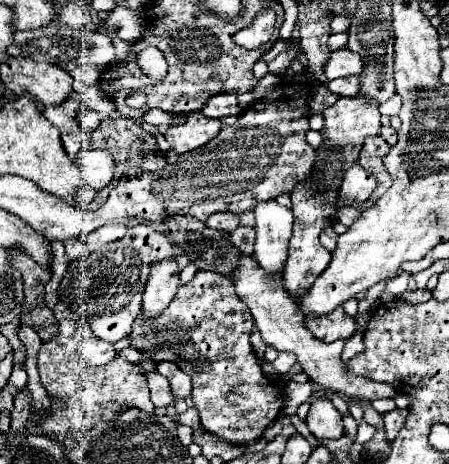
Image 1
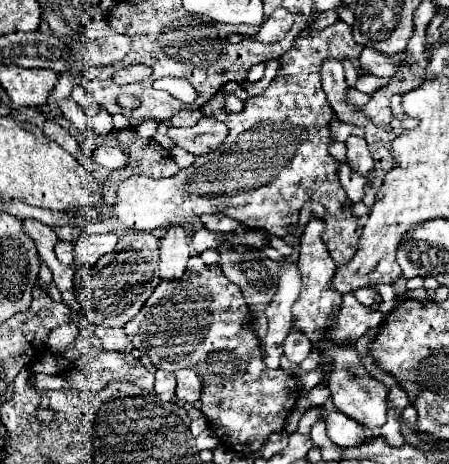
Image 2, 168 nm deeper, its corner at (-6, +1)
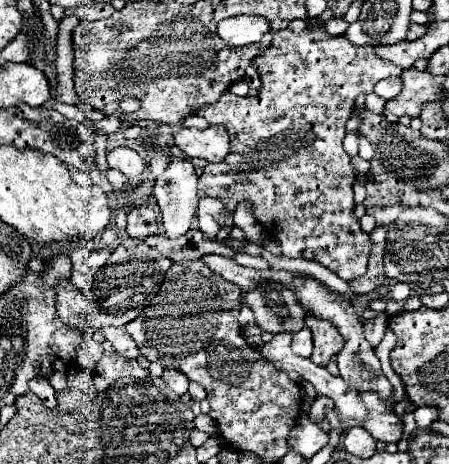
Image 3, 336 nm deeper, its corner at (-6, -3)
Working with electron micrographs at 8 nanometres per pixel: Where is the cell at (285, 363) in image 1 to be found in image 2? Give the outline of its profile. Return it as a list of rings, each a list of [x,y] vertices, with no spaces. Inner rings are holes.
[[[299,331],[289,333],[289,337],[285,339],[287,359],[293,361],[293,363],[301,363],[309,353],[311,353],[311,341],[307,339],[307,335],[299,333]]]

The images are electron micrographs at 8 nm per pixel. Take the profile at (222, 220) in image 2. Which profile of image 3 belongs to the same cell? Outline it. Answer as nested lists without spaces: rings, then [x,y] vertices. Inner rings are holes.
[[[203,197],[199,199],[197,207],[197,219],[199,219],[199,229],[209,237],[215,239],[219,233],[219,225],[229,217],[225,205],[219,199],[213,197]]]

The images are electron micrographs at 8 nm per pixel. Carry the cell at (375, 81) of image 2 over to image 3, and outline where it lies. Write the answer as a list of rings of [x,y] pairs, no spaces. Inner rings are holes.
[[[387,77],[387,79],[383,79],[383,81],[379,81],[375,85],[375,93],[379,97],[383,97],[385,101],[389,101],[389,99],[393,99],[393,97],[399,95],[401,87],[403,87],[401,85],[401,77]]]

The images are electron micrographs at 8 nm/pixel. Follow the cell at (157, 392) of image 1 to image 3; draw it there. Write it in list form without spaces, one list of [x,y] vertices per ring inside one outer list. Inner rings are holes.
[[[165,369],[165,371],[163,371],[163,381],[165,381],[177,395],[187,393],[187,389],[189,389],[189,379],[187,379],[187,375],[181,373],[181,371]]]

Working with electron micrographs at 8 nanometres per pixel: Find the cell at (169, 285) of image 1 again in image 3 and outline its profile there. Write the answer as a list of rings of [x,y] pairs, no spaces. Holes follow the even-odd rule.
[[[169,155],[169,165],[167,165],[167,169],[155,179],[155,183],[153,183],[153,193],[155,193],[157,203],[159,203],[159,209],[161,209],[163,227],[165,227],[167,237],[169,237],[169,239],[175,239],[175,237],[185,235],[185,233],[191,229],[191,221],[193,221],[193,215],[195,215],[195,211],[197,211],[197,201],[199,201],[195,167],[193,167],[193,163],[189,161],[187,155],[183,155],[183,157],[173,157],[173,155]]]

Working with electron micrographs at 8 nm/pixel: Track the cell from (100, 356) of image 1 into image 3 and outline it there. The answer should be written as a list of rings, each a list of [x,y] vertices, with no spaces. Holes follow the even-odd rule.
[[[105,327],[103,335],[115,347],[115,351],[127,359],[135,359],[139,355],[139,347],[135,345],[133,337],[125,331],[125,327]]]

